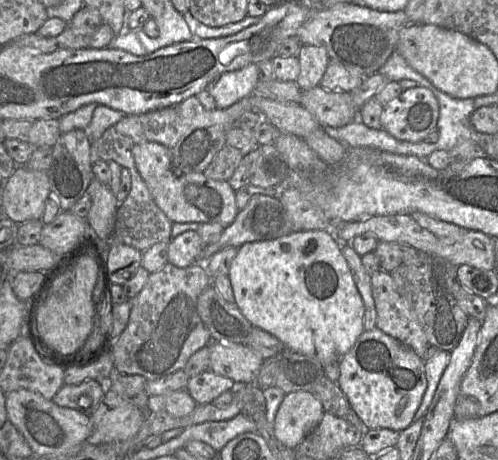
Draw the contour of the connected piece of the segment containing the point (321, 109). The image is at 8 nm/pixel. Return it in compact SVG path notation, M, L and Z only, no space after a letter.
M320 85L302 91L300 104L308 110L321 127L343 127L358 120L350 92L333 92Z

